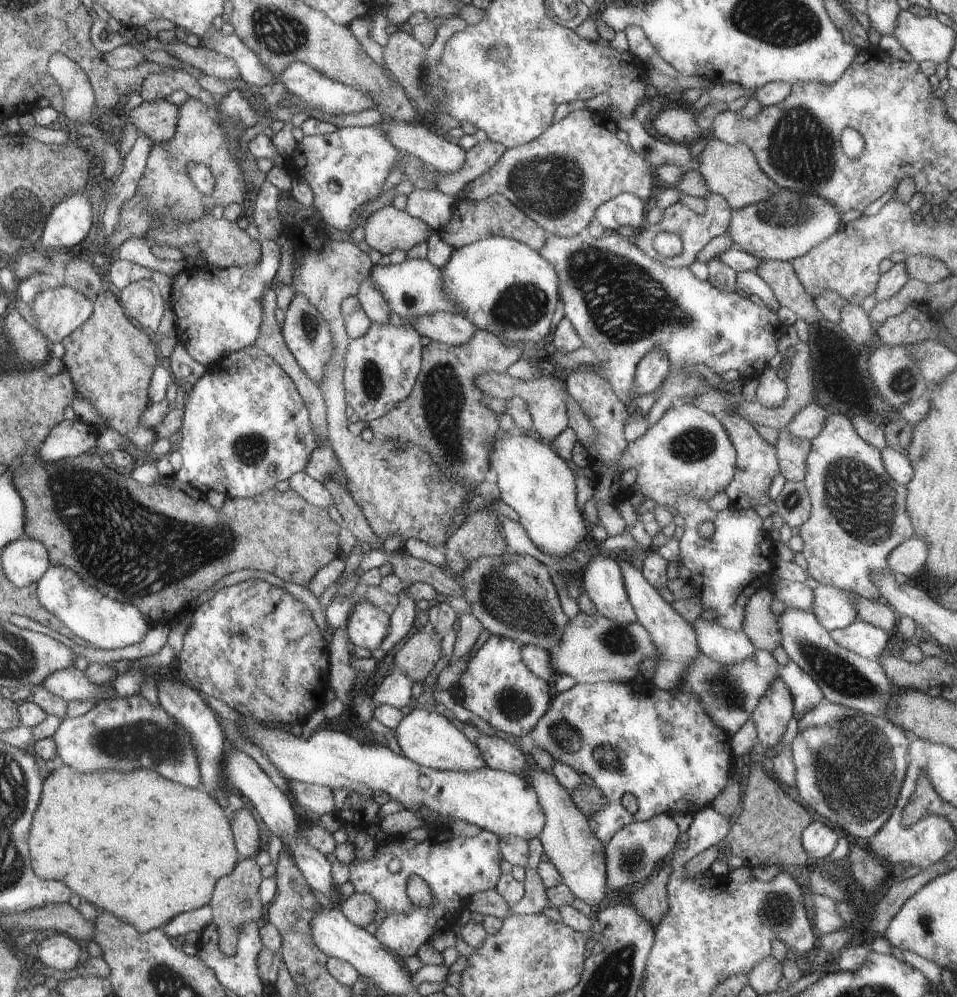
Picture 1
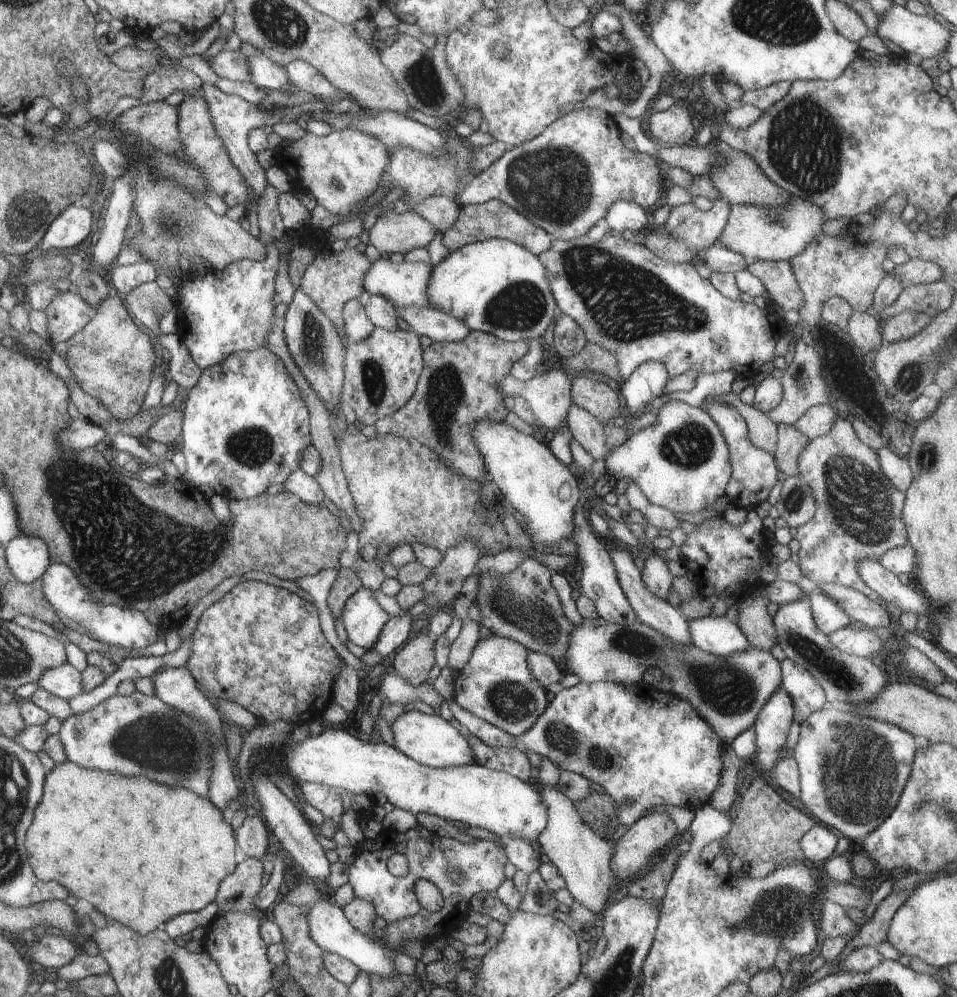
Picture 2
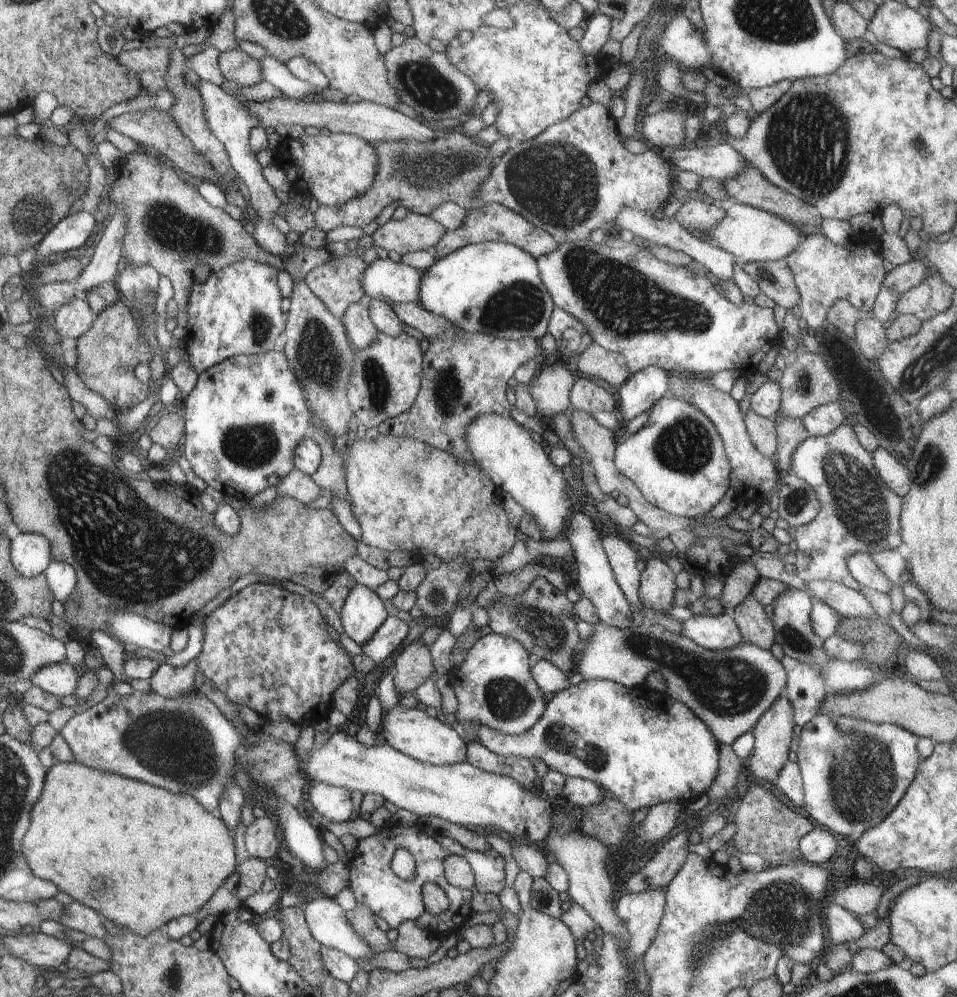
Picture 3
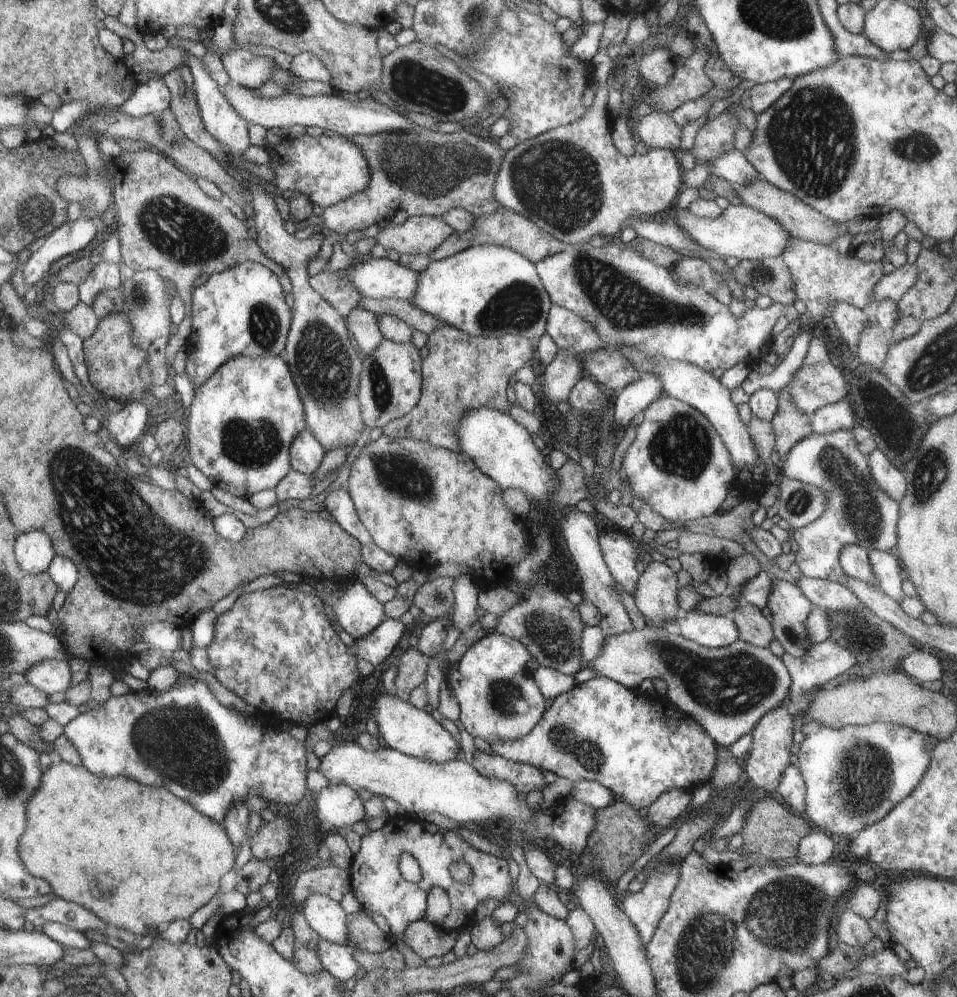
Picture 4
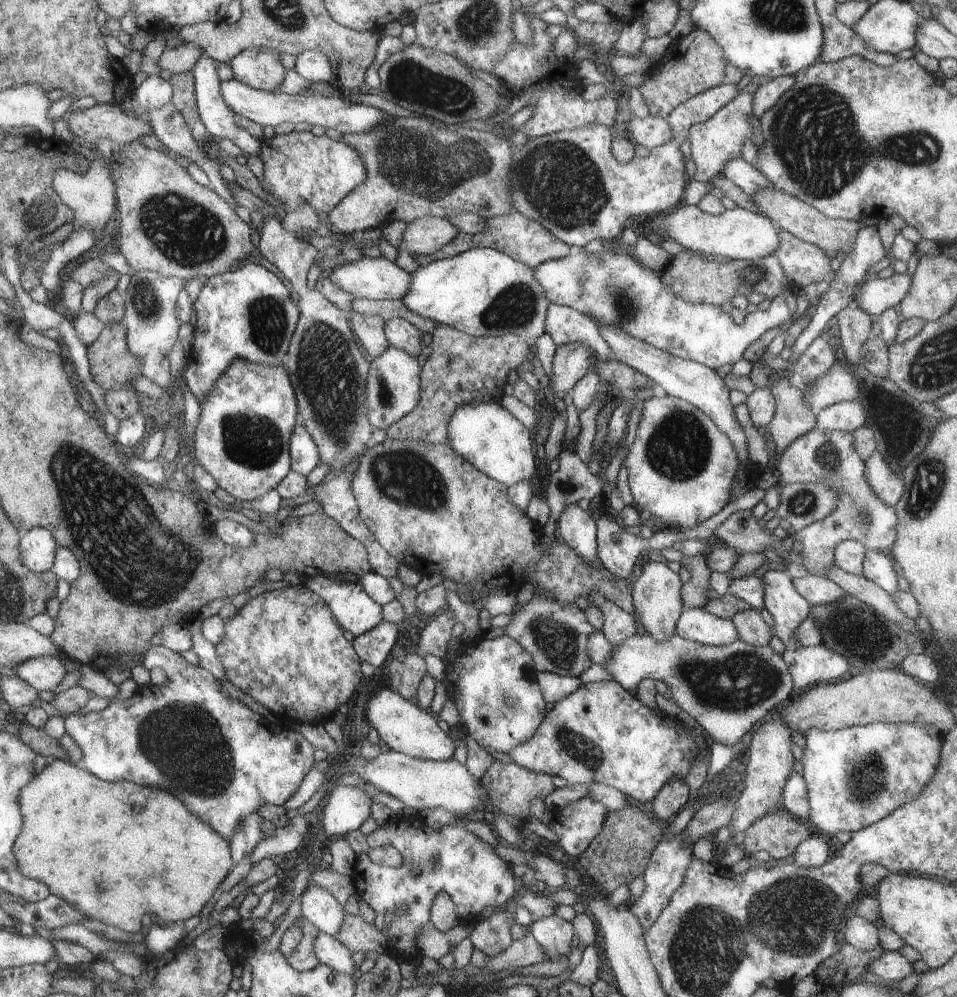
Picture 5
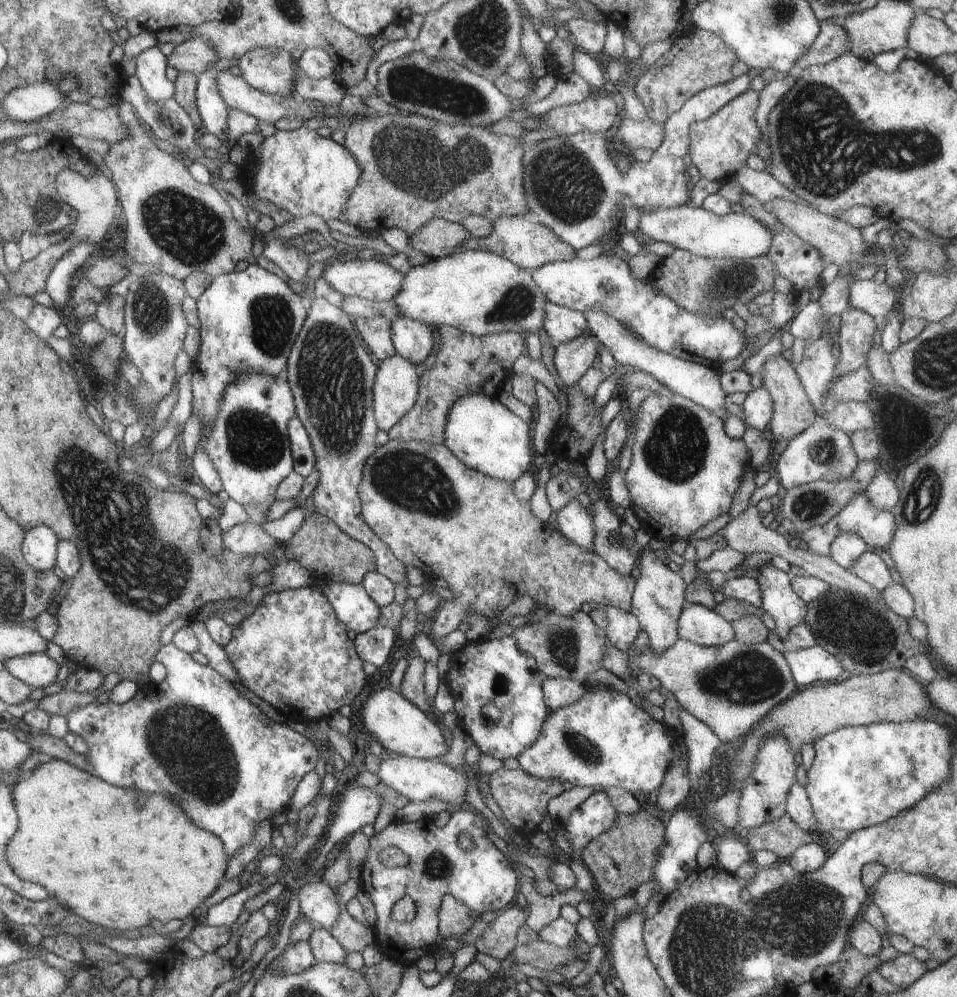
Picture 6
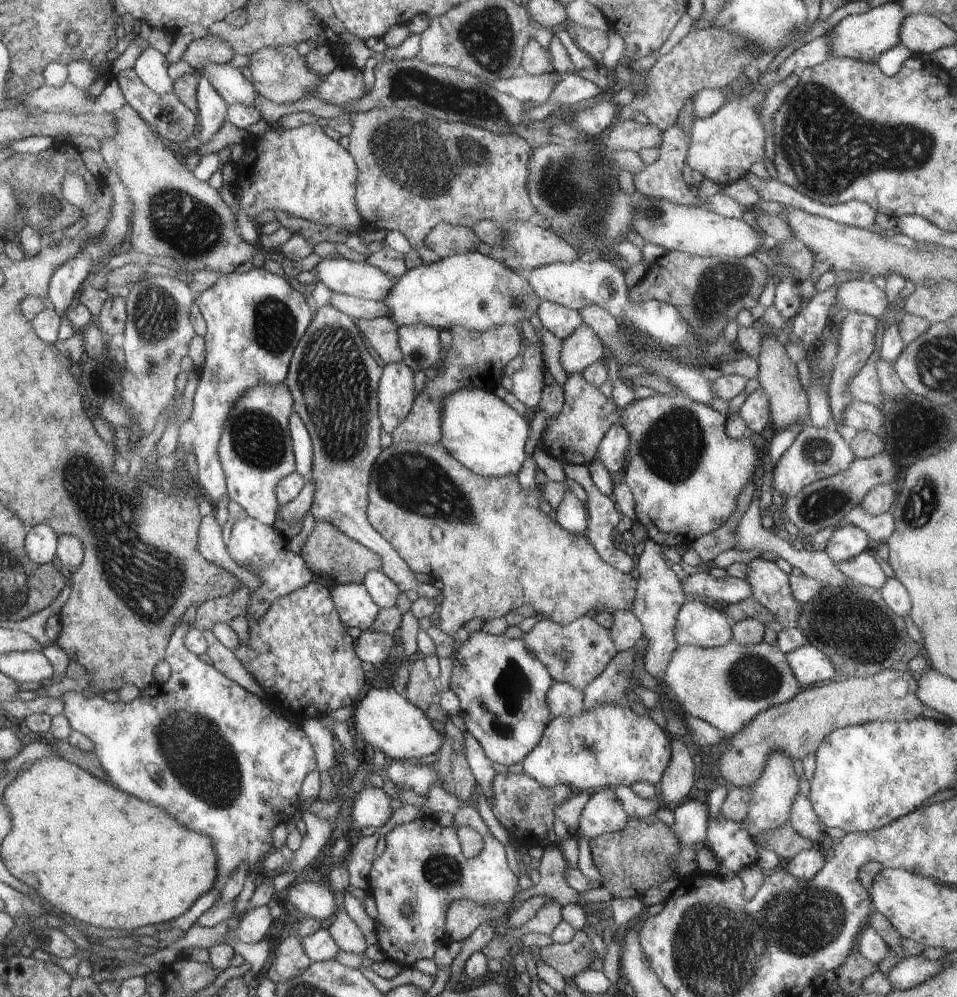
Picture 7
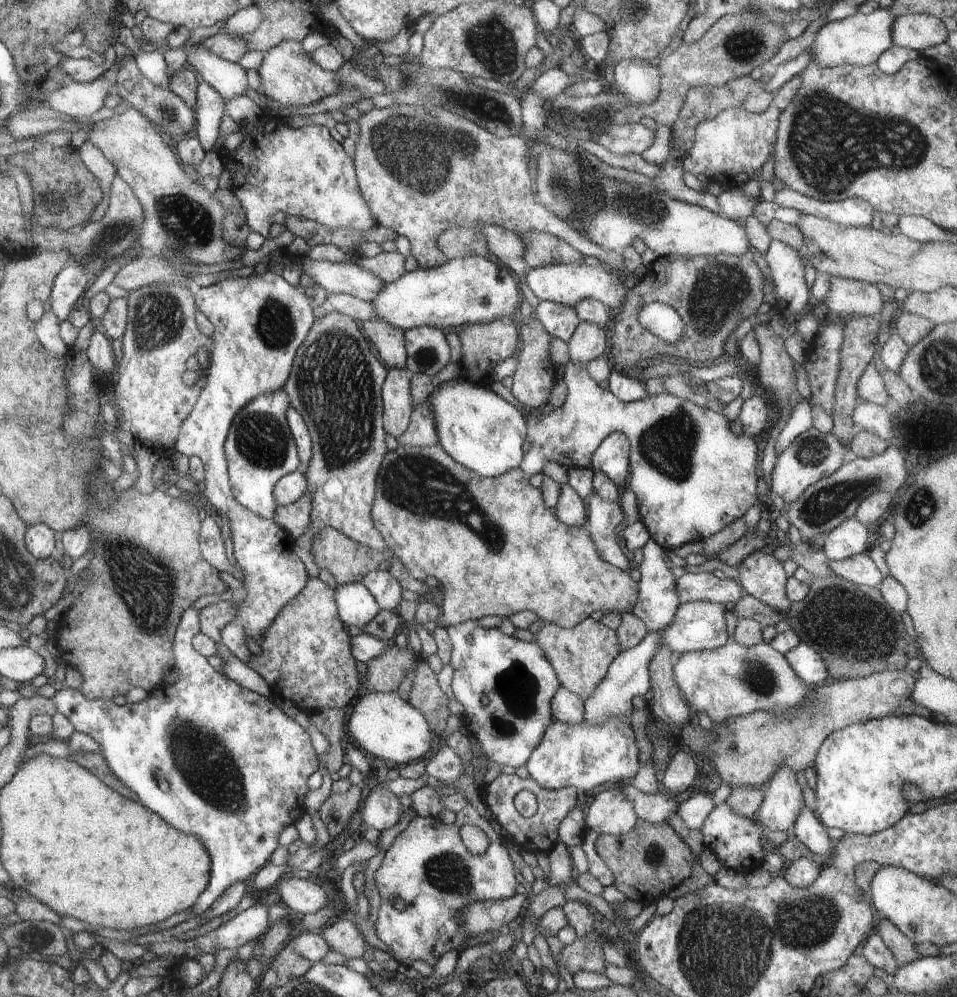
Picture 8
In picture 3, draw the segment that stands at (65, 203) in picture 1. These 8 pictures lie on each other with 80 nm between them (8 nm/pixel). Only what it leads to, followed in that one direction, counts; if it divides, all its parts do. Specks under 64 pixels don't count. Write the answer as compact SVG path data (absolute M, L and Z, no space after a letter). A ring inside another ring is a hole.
M82 210L70 213L41 240L40 246L37 248L36 261L46 262L50 254L70 252L70 250L82 246L90 238L90 234L96 226L95 217L95 213Z

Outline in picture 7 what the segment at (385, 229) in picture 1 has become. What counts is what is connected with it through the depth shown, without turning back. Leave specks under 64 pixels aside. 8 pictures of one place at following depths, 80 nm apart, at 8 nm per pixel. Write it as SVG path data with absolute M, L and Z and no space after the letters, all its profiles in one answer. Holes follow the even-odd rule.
M448 223L437 224L426 237L428 248L438 253L438 256L451 257L457 254L466 254L477 250L481 242L472 227L451 225Z

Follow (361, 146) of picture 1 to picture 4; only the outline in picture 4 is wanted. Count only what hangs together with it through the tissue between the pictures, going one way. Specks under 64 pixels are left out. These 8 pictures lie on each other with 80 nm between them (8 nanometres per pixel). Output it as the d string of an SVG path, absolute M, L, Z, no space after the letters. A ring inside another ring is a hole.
M308 133L295 137L284 136L284 140L281 139L278 144L267 146L266 149L270 156L268 165L275 172L272 184L287 200L304 195L310 198L313 205L325 209L349 199L372 182L368 158L351 137L334 134L312 138Z

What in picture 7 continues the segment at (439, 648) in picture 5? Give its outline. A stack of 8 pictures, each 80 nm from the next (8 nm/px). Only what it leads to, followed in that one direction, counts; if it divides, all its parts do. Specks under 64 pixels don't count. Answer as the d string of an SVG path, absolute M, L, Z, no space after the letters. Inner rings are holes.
M410 440L407 443L394 442L387 447L384 452L377 458L373 471L371 472L371 485L369 488L369 505L367 508L367 517L370 524L400 553L405 559L406 564L418 575L433 576L435 583L441 585L444 589L444 600L442 605L442 614L438 616L440 622L440 631L447 634L456 633L459 628L464 627L466 622L472 618L499 619L508 612L530 604L538 613L549 621L554 621L559 625L573 623L574 620L580 619L588 610L594 608L611 612L630 611L633 607L633 600L637 596L637 580L630 573L622 572L621 569L614 568L607 562L593 547L593 544L586 536L580 533L568 532L561 525L554 522L550 515L547 515L540 509L540 501L543 499L541 488L525 489L521 485L518 475L504 475L503 477L483 477L478 475L472 469L466 468L460 461L456 460L450 452L441 443L415 443Z

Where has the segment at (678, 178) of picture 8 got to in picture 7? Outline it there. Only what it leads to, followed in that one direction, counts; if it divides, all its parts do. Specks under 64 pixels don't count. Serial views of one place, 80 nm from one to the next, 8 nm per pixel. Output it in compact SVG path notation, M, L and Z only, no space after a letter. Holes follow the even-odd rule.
M670 125L664 130L663 142L659 146L659 157L657 161L649 164L644 169L644 172L634 175L634 184L636 190L642 195L652 198L669 200L674 204L687 204L691 207L704 207L707 203L707 198L696 194L696 190L688 188L684 178L682 178L682 168L686 162L686 152L689 152L688 146L692 140L685 134L684 129L680 125Z

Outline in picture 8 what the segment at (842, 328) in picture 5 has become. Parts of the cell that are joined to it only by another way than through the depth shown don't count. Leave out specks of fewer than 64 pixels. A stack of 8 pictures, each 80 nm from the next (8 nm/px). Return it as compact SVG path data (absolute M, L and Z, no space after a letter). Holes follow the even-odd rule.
M866 315L850 316L844 327L844 340L840 353L840 370L837 380L837 391L835 392L835 405L833 408L833 429L831 433L847 448L856 434L858 428L855 426L852 415L856 405L859 403L858 381L864 374L865 368L872 363L874 346L877 344L878 331L881 320L879 317L867 317Z

